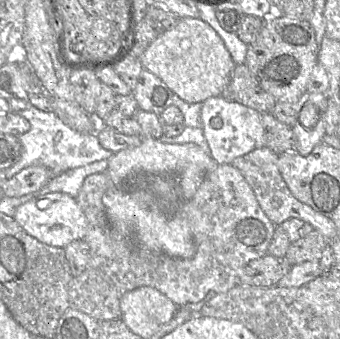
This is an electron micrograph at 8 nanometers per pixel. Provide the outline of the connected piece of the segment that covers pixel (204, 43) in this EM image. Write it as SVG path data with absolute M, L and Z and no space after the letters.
M199 17L180 18L175 26L163 31L145 50L138 53L143 68L159 77L176 95L188 103L203 103L210 97L220 96L230 82L236 66L221 37Z

